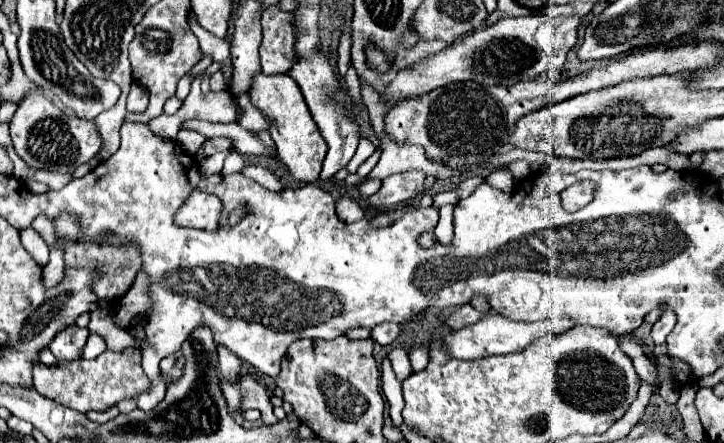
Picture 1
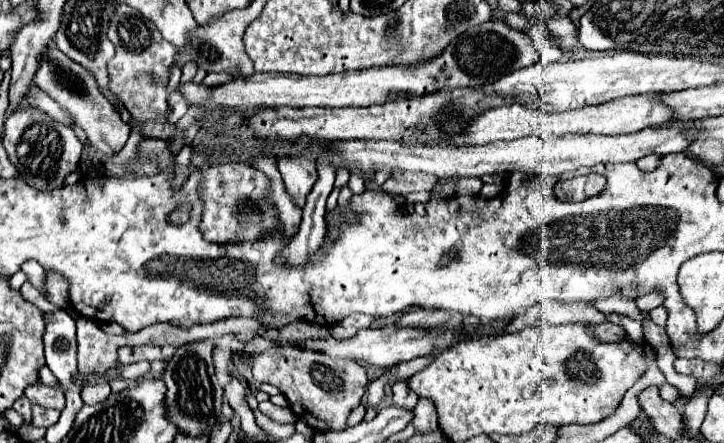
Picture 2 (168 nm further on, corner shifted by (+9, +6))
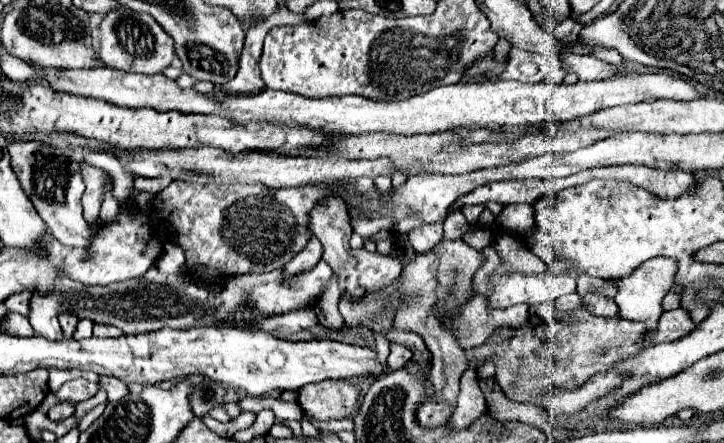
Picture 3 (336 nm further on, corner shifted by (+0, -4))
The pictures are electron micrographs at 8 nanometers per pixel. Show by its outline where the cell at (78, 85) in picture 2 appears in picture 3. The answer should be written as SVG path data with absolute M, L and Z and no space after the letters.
M135 176L135 188L141 190L141 192L151 192L151 194L159 194L163 188L169 186L169 178L165 180L153 180L153 178L141 178L141 176Z

